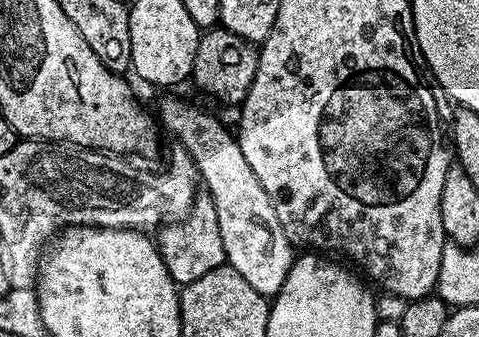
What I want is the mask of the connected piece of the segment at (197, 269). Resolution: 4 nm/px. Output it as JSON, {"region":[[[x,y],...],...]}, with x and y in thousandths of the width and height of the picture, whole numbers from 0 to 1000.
{"region":[[[430,567],[409,570],[399,623],[376,656],[342,665],[330,682],[328,724],[353,816],[374,852],[403,840],[403,828],[420,828],[420,816],[436,816],[436,804],[468,786],[474,769],[470,721],[461,712],[461,674],[453,674],[445,579]]]}

